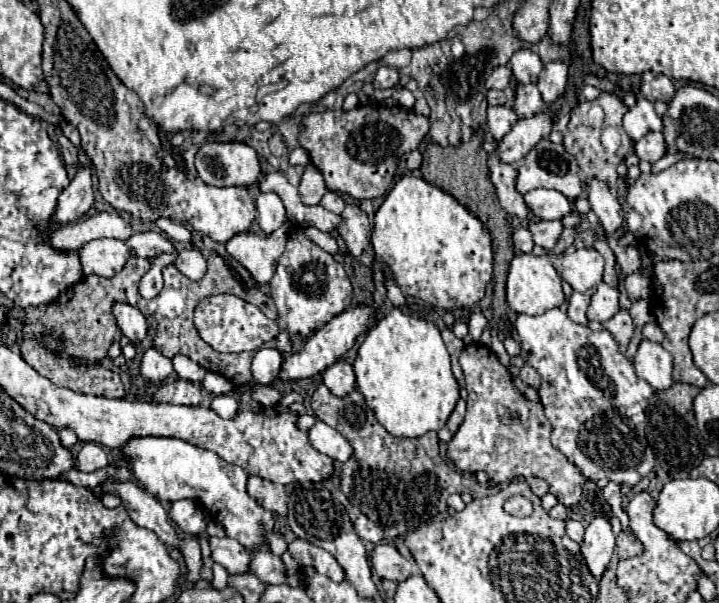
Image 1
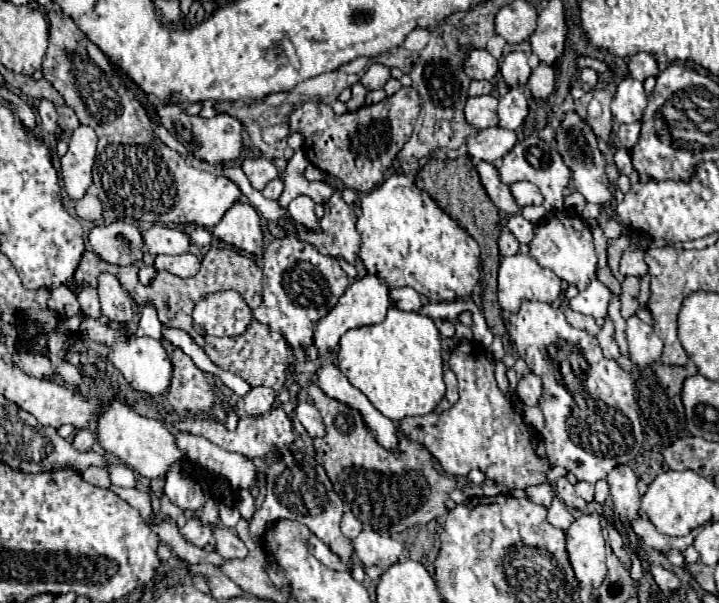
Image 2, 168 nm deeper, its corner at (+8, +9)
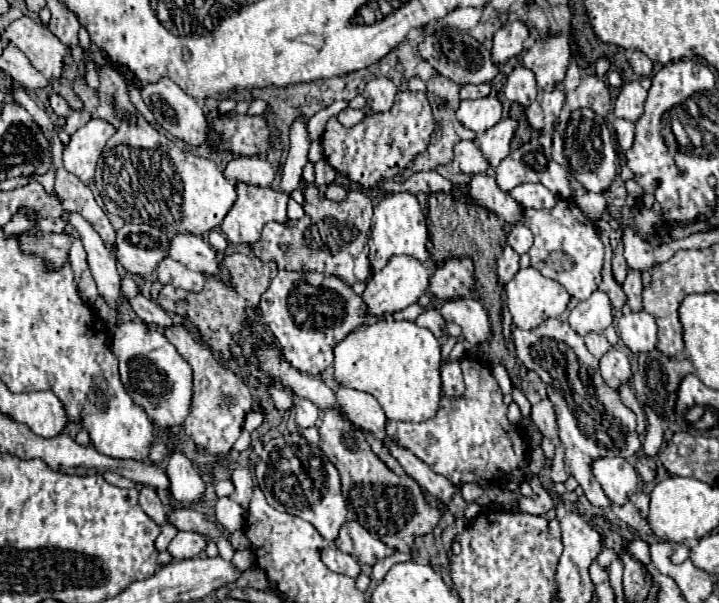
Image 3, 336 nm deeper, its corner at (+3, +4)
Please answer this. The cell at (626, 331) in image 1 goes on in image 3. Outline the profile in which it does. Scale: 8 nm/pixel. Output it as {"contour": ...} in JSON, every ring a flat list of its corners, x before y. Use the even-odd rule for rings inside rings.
{"contour":[[610,348,602,358,600,358,600,372,606,378,608,386,618,388,622,382,628,382,632,378,630,362,626,354,620,348]]}

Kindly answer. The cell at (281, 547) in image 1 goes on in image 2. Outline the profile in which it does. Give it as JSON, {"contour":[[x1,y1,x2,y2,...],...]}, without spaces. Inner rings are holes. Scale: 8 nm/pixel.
{"contour":[[239,489,237,491,237,507,239,507,239,513,249,521,253,517,253,513,257,511,255,507,255,499,253,495,247,491,247,489]]}

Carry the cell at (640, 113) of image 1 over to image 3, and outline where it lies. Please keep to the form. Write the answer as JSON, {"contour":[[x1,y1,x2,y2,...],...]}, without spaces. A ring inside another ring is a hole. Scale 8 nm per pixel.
{"contour":[[628,82,622,86,620,96,614,102,614,116,636,122,644,112,644,100,648,92,640,86,640,82]]}

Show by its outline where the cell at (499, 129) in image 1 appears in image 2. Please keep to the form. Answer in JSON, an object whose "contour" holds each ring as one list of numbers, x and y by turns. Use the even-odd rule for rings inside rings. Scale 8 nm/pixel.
{"contour":[[495,95,469,97,465,103,465,119,479,131,497,125,497,97]]}

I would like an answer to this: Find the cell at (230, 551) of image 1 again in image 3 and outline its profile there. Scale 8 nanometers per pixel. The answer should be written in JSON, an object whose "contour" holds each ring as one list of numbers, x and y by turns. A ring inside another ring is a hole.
{"contour":[[178,532,168,546,174,560,186,560,198,556,206,548,206,538,196,532]]}

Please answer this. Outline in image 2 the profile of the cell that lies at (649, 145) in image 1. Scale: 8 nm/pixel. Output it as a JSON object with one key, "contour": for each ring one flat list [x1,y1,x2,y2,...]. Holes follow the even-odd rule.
{"contour":[[631,123,631,125,619,125,619,141,621,141,621,147,625,149,631,149,635,143,637,143,637,137,639,137,639,129,641,125,639,123]]}

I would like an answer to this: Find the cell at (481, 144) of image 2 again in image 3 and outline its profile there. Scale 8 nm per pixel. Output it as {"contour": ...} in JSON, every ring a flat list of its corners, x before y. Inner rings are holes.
{"contour":[[462,140,454,146,454,158,460,162,464,174,480,174,490,168,490,162,484,158,482,150,472,140]]}

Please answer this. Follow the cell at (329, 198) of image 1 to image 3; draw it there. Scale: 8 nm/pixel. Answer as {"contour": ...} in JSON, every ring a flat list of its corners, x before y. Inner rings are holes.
{"contour":[[238,184,236,190,238,190,238,200,230,208,230,212,226,214,224,222,220,224,228,242,232,242,232,244,256,244,260,240,260,232,262,232,262,226,266,222,278,222,284,226,290,224,290,218,286,214,289,195,271,187,263,188,248,186,248,184]]}

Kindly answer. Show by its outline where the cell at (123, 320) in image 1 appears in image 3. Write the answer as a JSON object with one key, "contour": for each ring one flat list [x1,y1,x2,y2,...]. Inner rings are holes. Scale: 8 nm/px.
{"contour":[[72,214,70,216,70,224,76,228,76,232,80,234,82,246,88,254,88,268,92,272,92,278,98,286,100,296,108,302,108,306,112,310,118,310,120,304,126,300,122,296,122,278,118,274,116,268,116,258,110,254,110,250,104,246,102,238,98,236,98,232,90,226,88,220,84,220,80,214]]}

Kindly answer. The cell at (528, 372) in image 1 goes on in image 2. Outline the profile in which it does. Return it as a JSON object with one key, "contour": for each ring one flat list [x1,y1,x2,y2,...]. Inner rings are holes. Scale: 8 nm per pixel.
{"contour":[[529,373,527,377,523,377,517,385,517,395,525,405,539,405,539,397,541,397,541,379,535,373]]}

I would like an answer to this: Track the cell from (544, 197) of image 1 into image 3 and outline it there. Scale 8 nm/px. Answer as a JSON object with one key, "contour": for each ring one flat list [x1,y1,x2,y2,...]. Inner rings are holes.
{"contour":[[520,184,510,192,510,196,524,208,550,208,556,202,554,194,550,194,542,184]]}

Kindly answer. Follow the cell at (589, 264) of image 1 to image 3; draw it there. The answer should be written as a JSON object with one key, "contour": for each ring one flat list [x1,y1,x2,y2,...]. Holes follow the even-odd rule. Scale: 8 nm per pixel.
{"contour":[[558,200,550,210,524,210,524,224,534,234,530,248,532,266,538,268,546,278,560,282,570,296,578,300,590,298,600,284,604,246,596,234,594,222,582,214,574,200]]}

